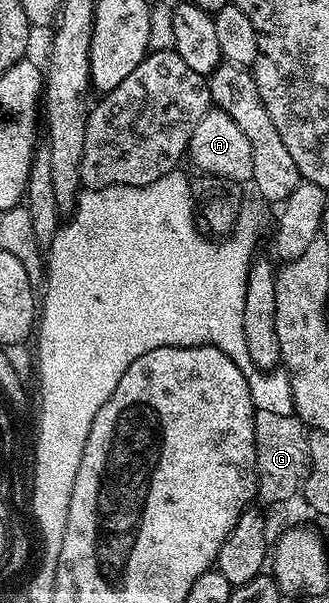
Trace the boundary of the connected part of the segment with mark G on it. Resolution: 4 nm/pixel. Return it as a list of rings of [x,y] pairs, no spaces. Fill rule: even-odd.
[[[256,410],[255,450],[257,466],[256,497],[267,504],[281,504],[302,491],[309,474],[310,446],[308,431],[296,415],[282,416],[272,412]]]

